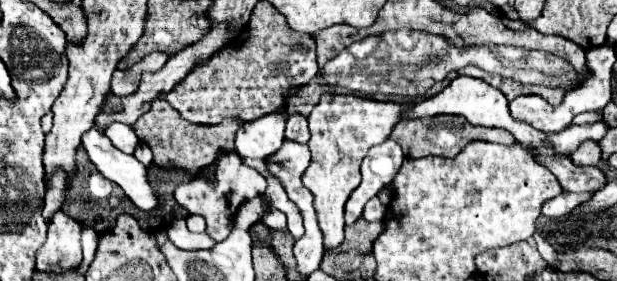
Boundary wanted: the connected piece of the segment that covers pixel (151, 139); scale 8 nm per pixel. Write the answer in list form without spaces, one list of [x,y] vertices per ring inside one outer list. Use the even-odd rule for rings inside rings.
[[[163,100],[151,102],[151,112],[155,114],[155,124],[135,124],[133,130],[137,138],[147,144],[153,152],[153,164],[165,170],[183,170],[187,174],[197,174],[201,168],[211,166],[217,158],[217,152],[233,152],[235,150],[235,134],[245,124],[239,118],[227,118],[217,126],[193,126],[179,118],[177,110]]]

